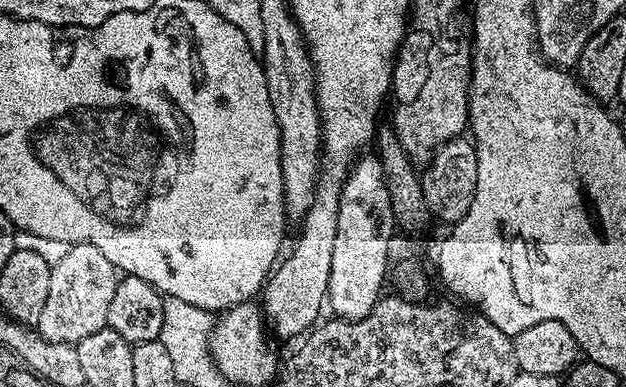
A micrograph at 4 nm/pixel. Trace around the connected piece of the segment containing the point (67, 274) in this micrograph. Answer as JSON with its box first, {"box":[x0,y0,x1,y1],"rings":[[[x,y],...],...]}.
{"box":[36,244,120,346],"rings":[[[71,244],[66,257],[56,262],[50,270],[52,282],[48,285],[48,299],[36,331],[48,342],[64,342],[77,346],[84,338],[108,326],[108,305],[120,273],[104,253],[91,244]]]}

